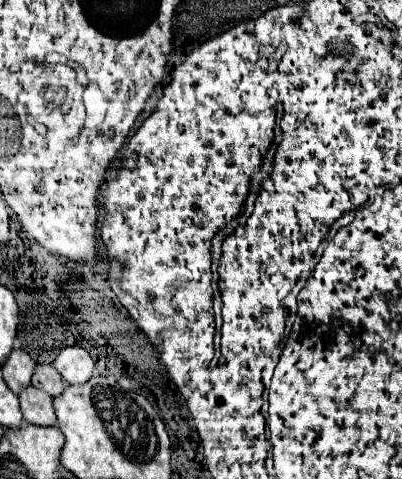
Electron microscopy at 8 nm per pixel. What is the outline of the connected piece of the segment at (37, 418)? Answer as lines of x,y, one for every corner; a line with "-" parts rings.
28,386
18,394
18,400
20,400
24,420
28,424
40,424
40,426
54,426
56,424
50,394
42,392
34,386

